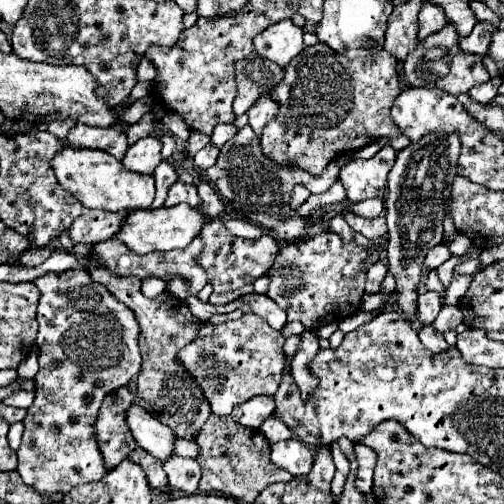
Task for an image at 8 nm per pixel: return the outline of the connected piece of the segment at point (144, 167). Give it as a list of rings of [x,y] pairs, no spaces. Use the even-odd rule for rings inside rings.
[[[146,137],[146,139],[140,139],[138,143],[130,145],[124,159],[122,159],[122,165],[124,169],[128,171],[136,171],[136,173],[148,173],[152,175],[154,169],[160,165],[162,161],[162,155],[160,155],[160,149],[162,149],[162,143],[158,137]]]

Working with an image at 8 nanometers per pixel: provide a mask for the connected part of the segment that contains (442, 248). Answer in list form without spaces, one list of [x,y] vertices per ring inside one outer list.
[[[436,245],[434,249],[428,251],[426,259],[424,259],[424,267],[426,269],[438,269],[446,259],[450,257],[450,251],[446,245]]]

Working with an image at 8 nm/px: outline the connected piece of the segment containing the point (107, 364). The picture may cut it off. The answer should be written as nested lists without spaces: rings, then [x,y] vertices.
[[[68,269],[62,275],[42,275],[34,281],[40,289],[38,303],[38,347],[39,371],[35,376],[35,399],[24,417],[24,437],[18,447],[18,473],[22,481],[34,487],[42,495],[66,493],[76,485],[100,481],[106,473],[102,465],[102,455],[94,441],[94,421],[102,399],[126,385],[140,371],[140,351],[138,351],[138,323],[134,313],[116,301],[104,285],[98,285],[82,269]]]

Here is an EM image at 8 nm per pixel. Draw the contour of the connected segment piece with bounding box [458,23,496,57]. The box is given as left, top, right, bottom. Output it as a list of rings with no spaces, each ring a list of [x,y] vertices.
[[[476,23],[476,27],[472,29],[472,33],[470,33],[468,37],[460,39],[458,45],[460,45],[460,49],[462,49],[464,53],[482,57],[482,55],[486,55],[486,49],[488,49],[488,45],[490,45],[490,35],[492,35],[492,31],[496,31],[496,27],[490,27],[490,25],[486,25],[486,23]]]

